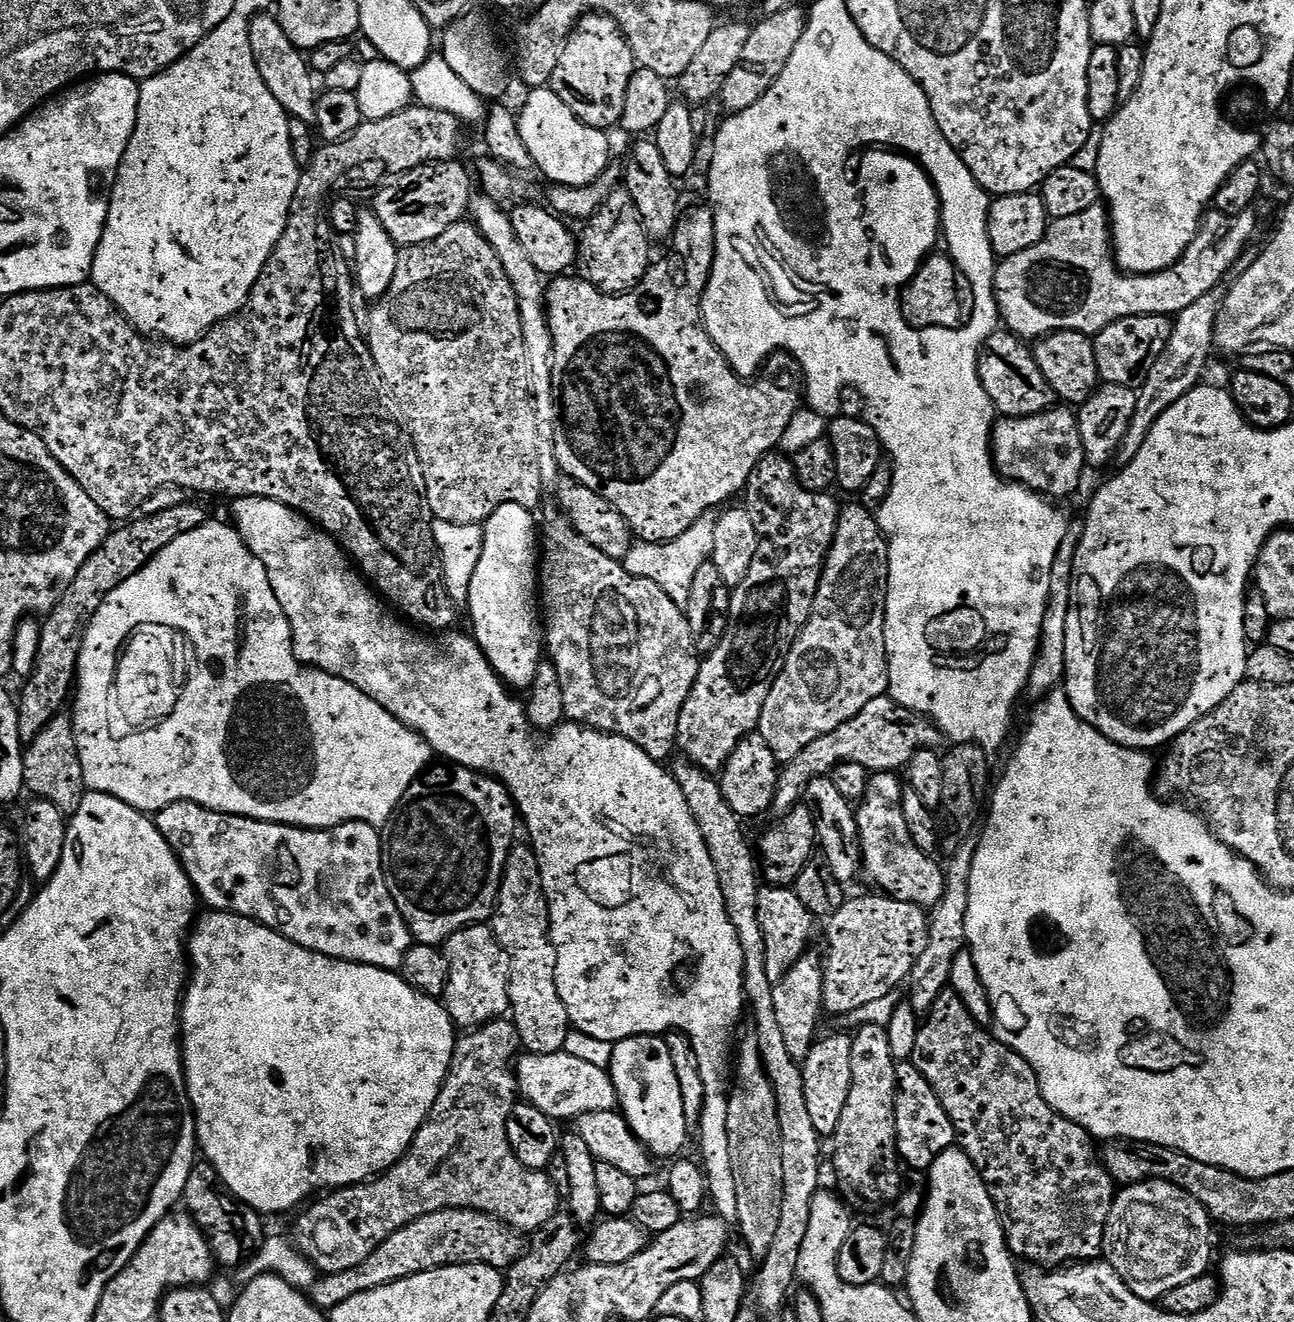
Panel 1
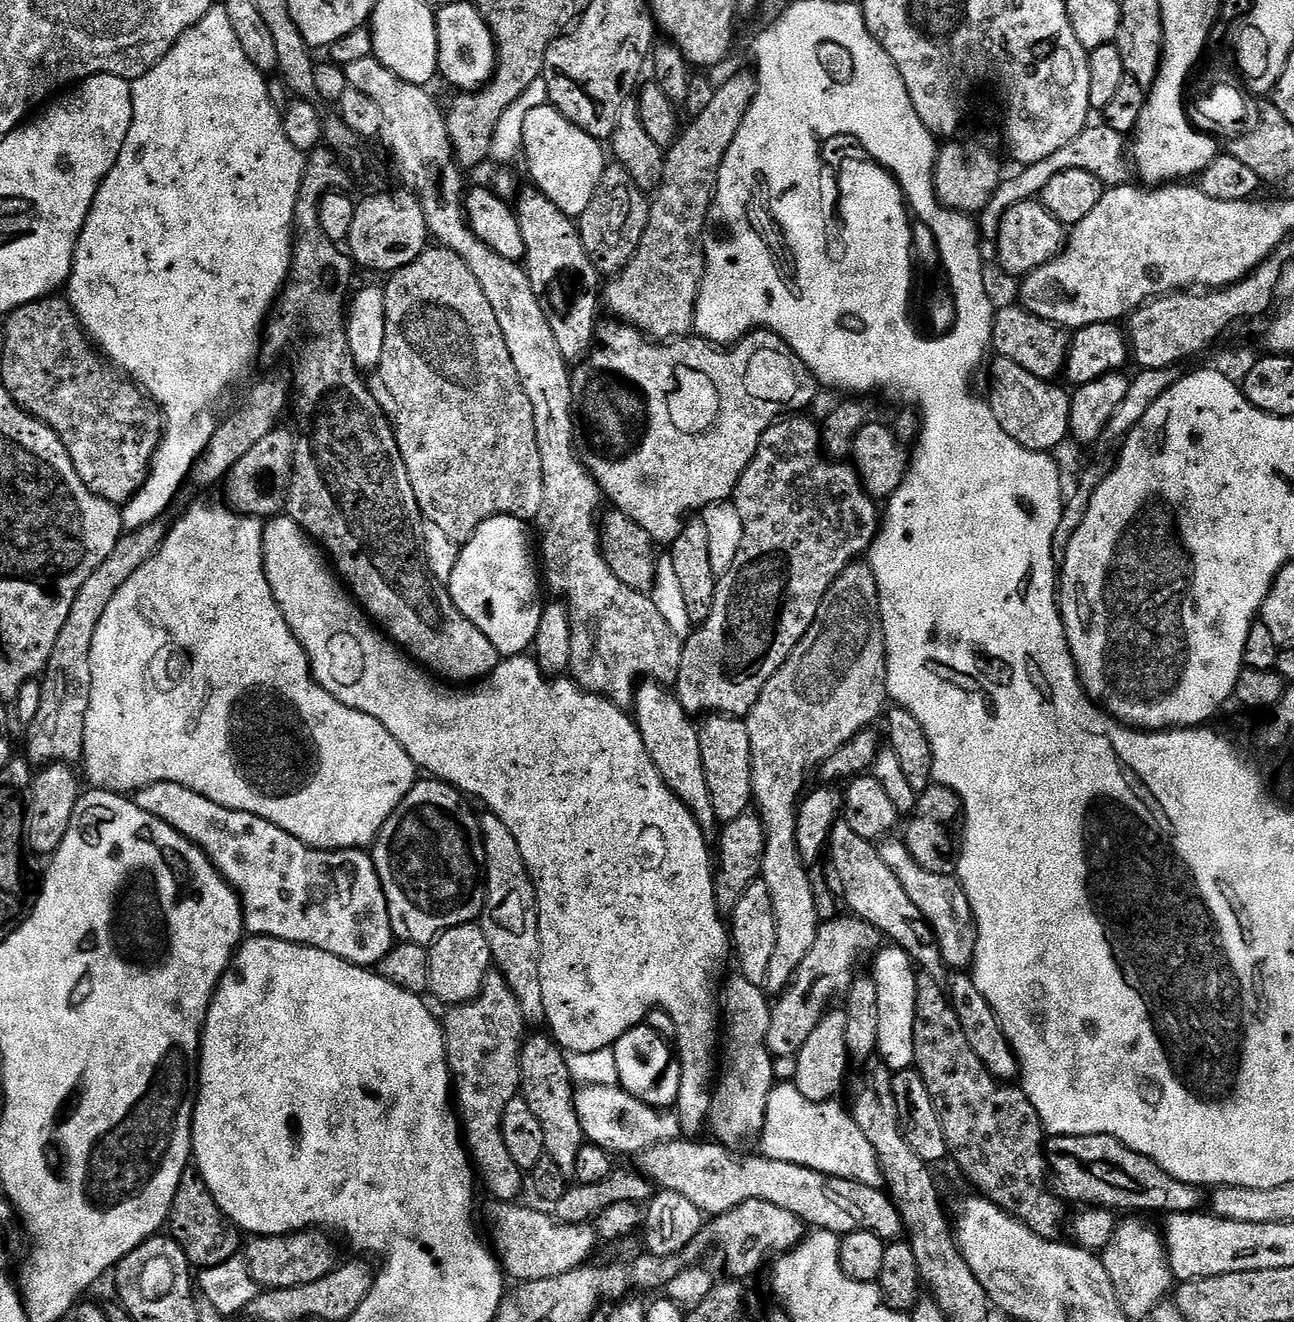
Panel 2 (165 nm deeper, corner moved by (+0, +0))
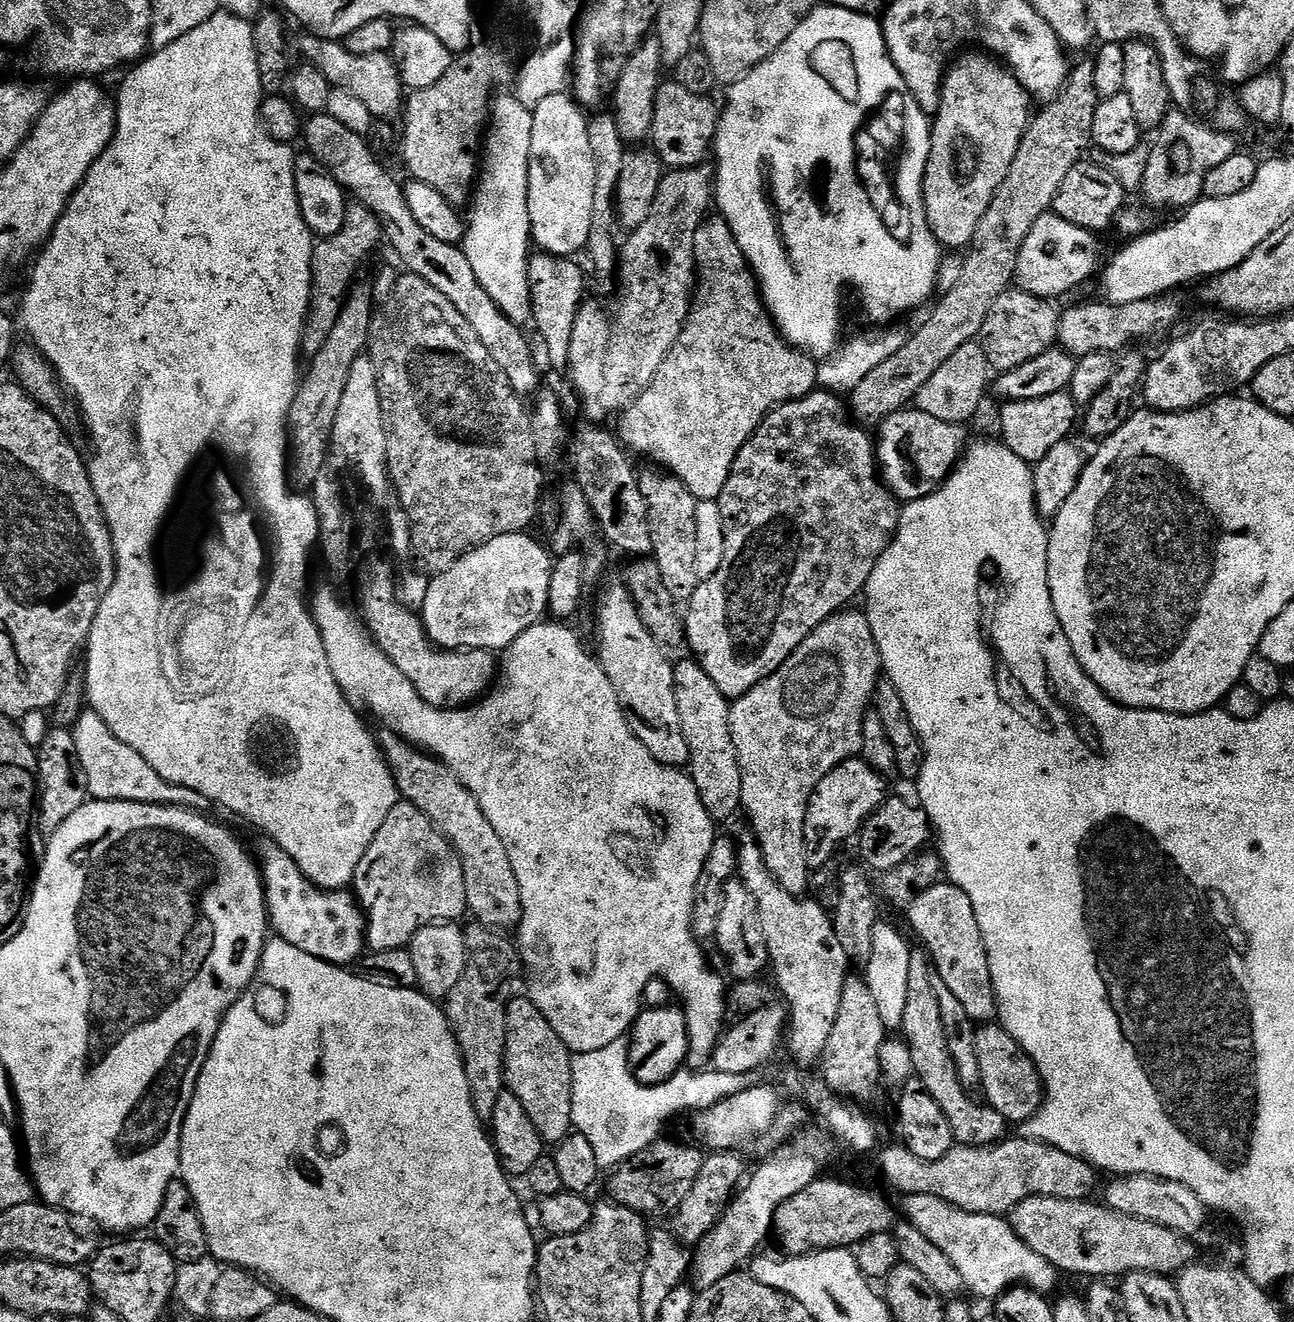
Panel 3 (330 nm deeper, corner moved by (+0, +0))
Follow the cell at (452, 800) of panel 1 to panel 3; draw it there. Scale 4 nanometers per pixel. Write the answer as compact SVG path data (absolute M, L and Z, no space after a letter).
M397 802L394 810L390 810L390 818L382 822L382 830L378 830L374 842L370 842L370 850L366 850L362 862L358 862L354 895L364 909L366 944L372 952L405 947L412 943L418 930L431 924L459 921L459 916L468 912L466 880L454 846L432 825L426 814L407 802Z

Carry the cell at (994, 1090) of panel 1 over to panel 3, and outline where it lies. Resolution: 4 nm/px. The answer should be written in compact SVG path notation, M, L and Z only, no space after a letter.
M913 954L910 958L909 978L907 979L906 993L906 1010L902 1027L902 1039L908 1045L910 1050L910 1058L912 1059L912 1067L915 1075L918 1077L925 1090L930 1094L930 1098L934 1098L934 1102L938 1102L938 1106L942 1106L942 1114L946 1114L946 1122L950 1122L950 1130L952 1131L953 1141L957 1145L965 1144L971 1148L986 1148L989 1144L998 1144L1005 1139L1006 1121L1002 1114L998 1114L988 1104L975 1100L973 1093L969 1089L964 1088L959 1080L958 1070L955 1069L953 1058L946 1046L946 1034L942 1030L942 1018L938 1014L938 996L934 994L934 986L930 986L930 978L933 971L930 964L923 955Z

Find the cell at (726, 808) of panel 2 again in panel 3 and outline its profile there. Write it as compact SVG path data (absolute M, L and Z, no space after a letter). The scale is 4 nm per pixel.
M677 659L672 670L678 718L688 747L686 768L694 786L698 786L698 798L702 798L702 806L706 806L706 814L710 814L714 822L721 822L742 808L742 773L730 730L730 700L710 682L710 674L702 670L696 659L687 659Z

